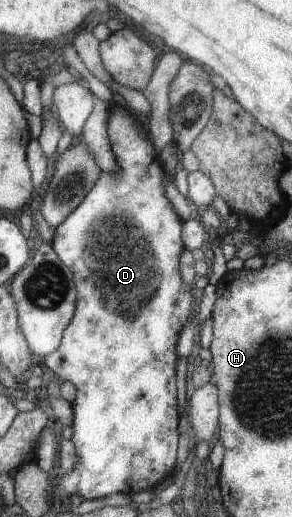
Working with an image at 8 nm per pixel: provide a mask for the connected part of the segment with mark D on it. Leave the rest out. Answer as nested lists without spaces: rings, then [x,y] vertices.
[[[115,98],[109,103],[109,116],[107,116],[107,139],[109,140],[109,148],[115,156],[115,172],[107,174],[101,171],[101,176],[97,178],[95,186],[89,190],[89,193],[84,196],[84,201],[76,207],[76,210],[73,210],[72,213],[65,218],[64,222],[59,224],[53,232],[53,250],[57,250],[57,254],[61,254],[61,262],[65,262],[69,266],[69,270],[73,270],[73,274],[77,274],[77,288],[76,288],[76,315],[72,318],[72,321],[69,322],[68,327],[64,330],[63,340],[60,342],[60,346],[50,353],[47,357],[43,357],[41,360],[44,362],[44,366],[53,372],[54,375],[57,375],[60,381],[71,382],[75,388],[75,398],[73,402],[70,403],[71,410],[73,411],[73,420],[71,420],[71,429],[73,433],[71,434],[70,442],[73,444],[73,452],[75,452],[75,462],[73,462],[73,468],[71,472],[65,472],[65,474],[59,474],[59,476],[54,476],[57,478],[57,500],[63,500],[63,498],[69,497],[73,494],[79,494],[85,500],[93,500],[95,498],[107,497],[109,494],[113,493],[123,493],[126,496],[132,494],[133,492],[139,492],[139,490],[148,490],[153,489],[163,478],[169,477],[169,474],[172,474],[173,466],[175,466],[175,448],[177,448],[177,406],[175,406],[175,344],[177,344],[177,334],[184,328],[186,325],[185,320],[191,312],[191,292],[189,292],[189,285],[183,284],[181,282],[181,276],[179,276],[179,254],[183,250],[183,244],[181,244],[181,224],[177,220],[177,214],[173,210],[173,206],[169,204],[169,200],[165,198],[165,190],[163,190],[163,170],[159,166],[159,158],[155,156],[155,150],[153,150],[152,142],[149,142],[147,138],[147,133],[139,124],[135,124],[135,118],[129,116],[128,110],[124,103],[122,103],[118,98]]]

